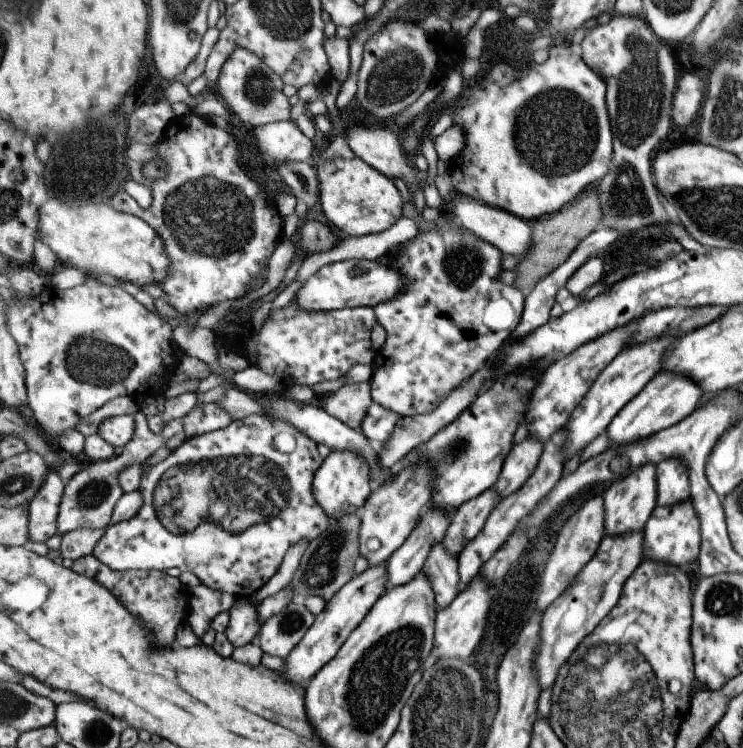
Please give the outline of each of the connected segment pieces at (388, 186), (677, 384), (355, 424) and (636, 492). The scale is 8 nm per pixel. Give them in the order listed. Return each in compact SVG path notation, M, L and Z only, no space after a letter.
M332 120L336 137L318 158L315 169L320 180L320 207L326 218L351 237L382 233L391 228L403 214L405 201L397 186L380 170L357 156L345 140L345 120Z
M661 370L613 419L607 430L611 445L626 445L679 424L696 412L705 393L704 388L687 375Z
M366 381L342 386L334 393L325 395L323 408L331 416L338 418L363 435L362 422L373 403L372 386L369 381Z
M647 463L629 476L612 483L604 495L606 535L615 536L645 530L649 518L658 506L658 465Z

